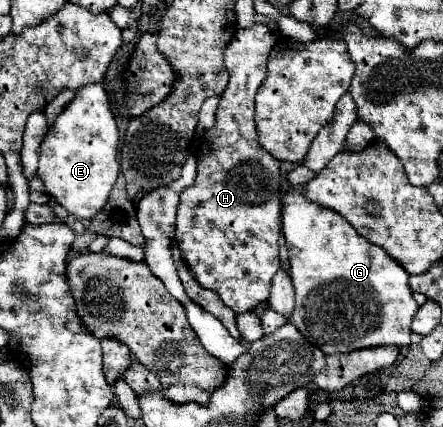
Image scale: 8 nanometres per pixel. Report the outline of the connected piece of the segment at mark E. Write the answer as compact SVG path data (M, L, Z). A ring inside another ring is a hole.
M102 83L84 85L82 89L76 91L76 95L70 89L62 89L46 105L46 119L48 125L52 123L52 119L54 123L50 125L40 145L38 175L28 181L32 195L30 201L48 203L50 199L44 197L44 193L48 193L52 201L62 205L76 219L90 219L106 205L110 189L120 173L120 163L117 158L120 135L116 117L110 111L108 93L104 91ZM38 177L44 181L44 185Z

